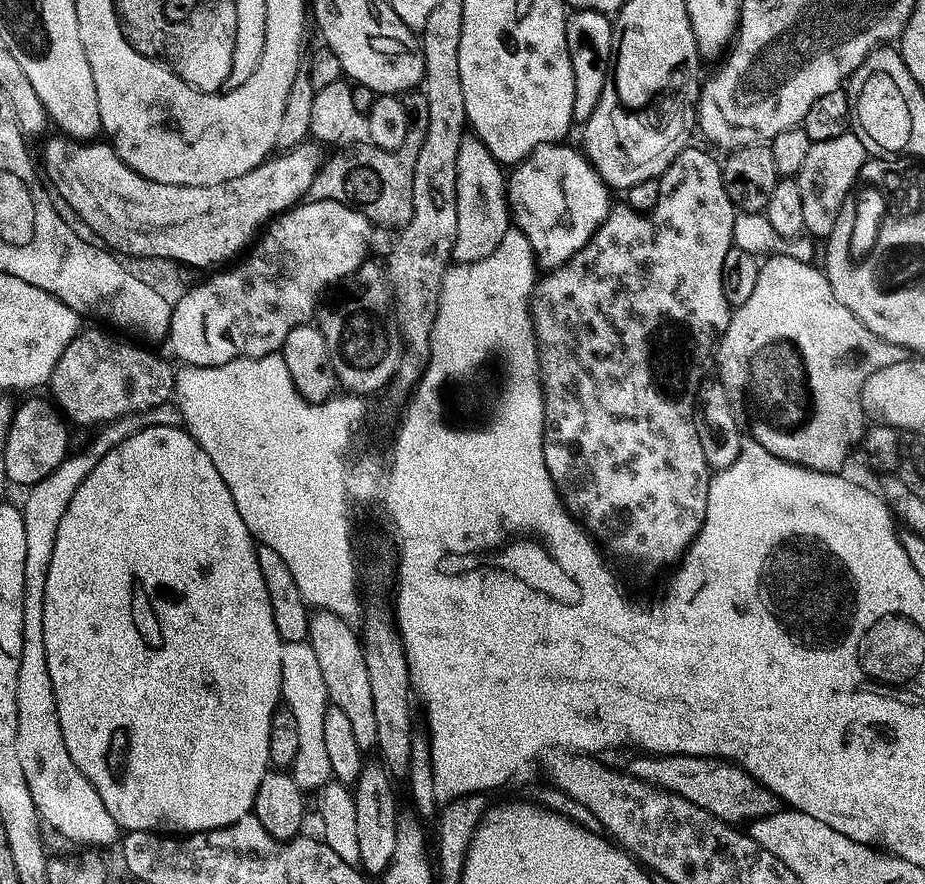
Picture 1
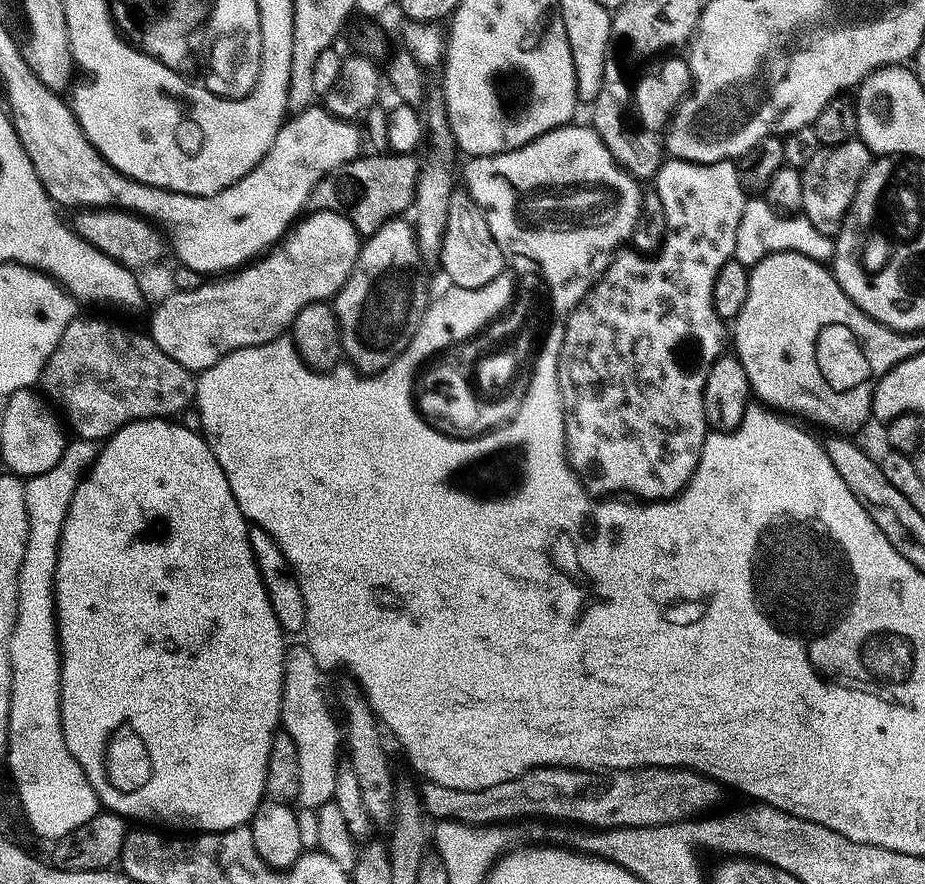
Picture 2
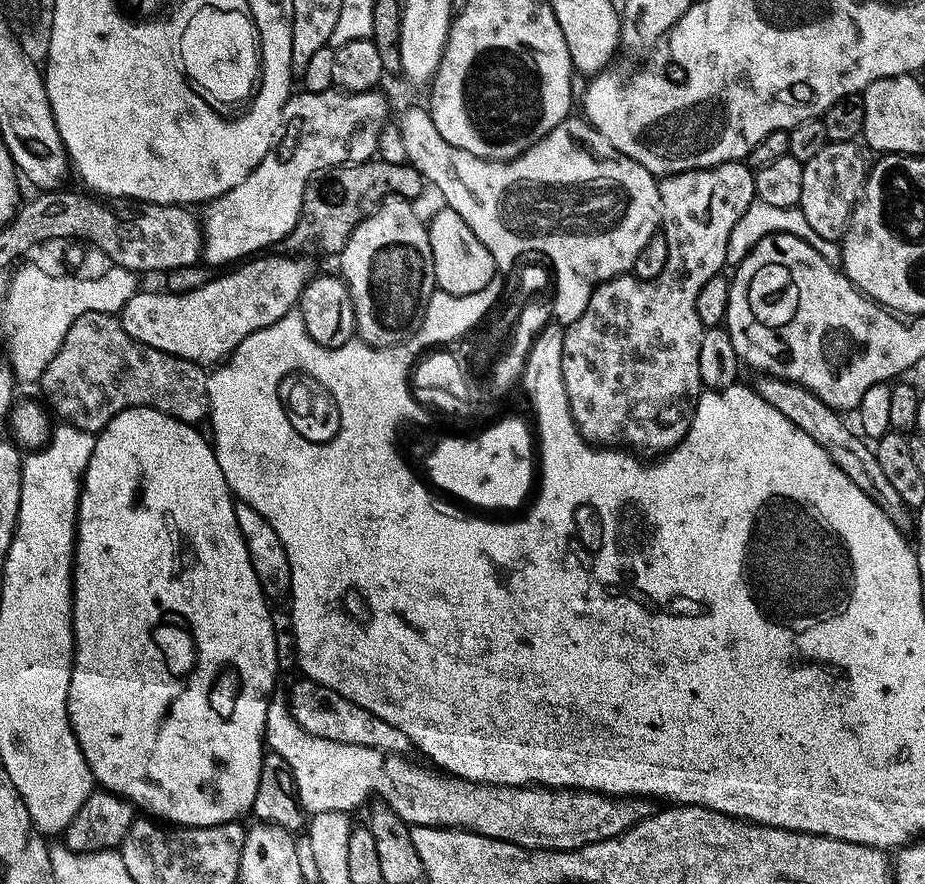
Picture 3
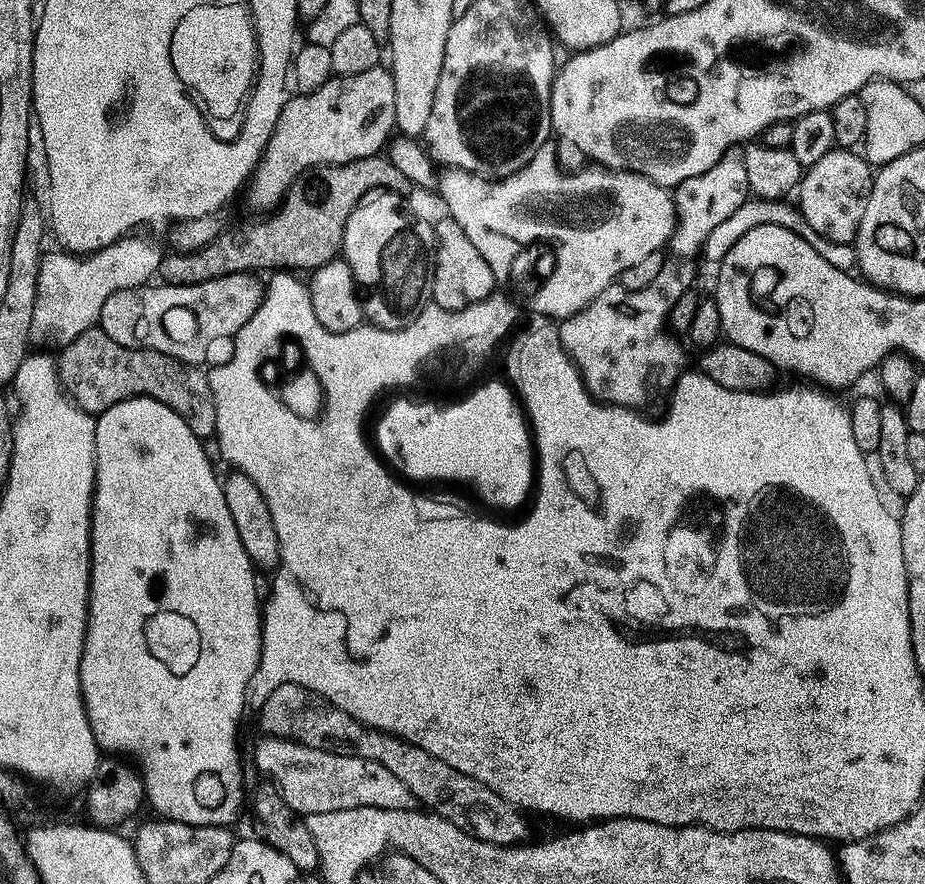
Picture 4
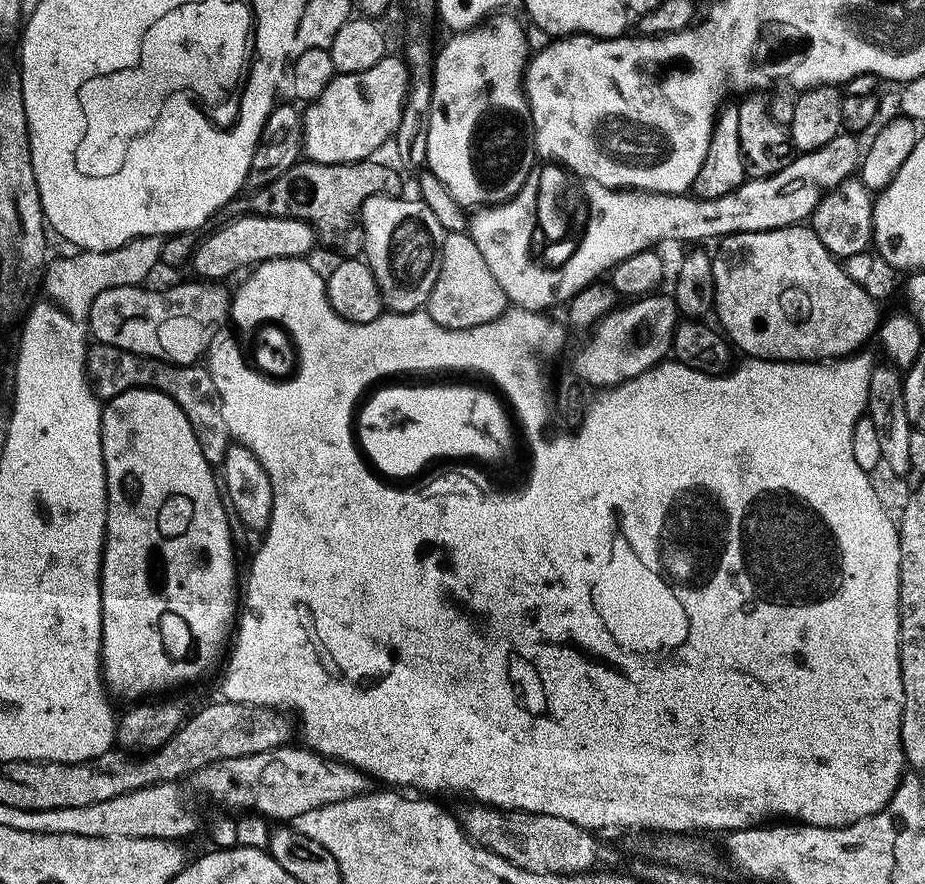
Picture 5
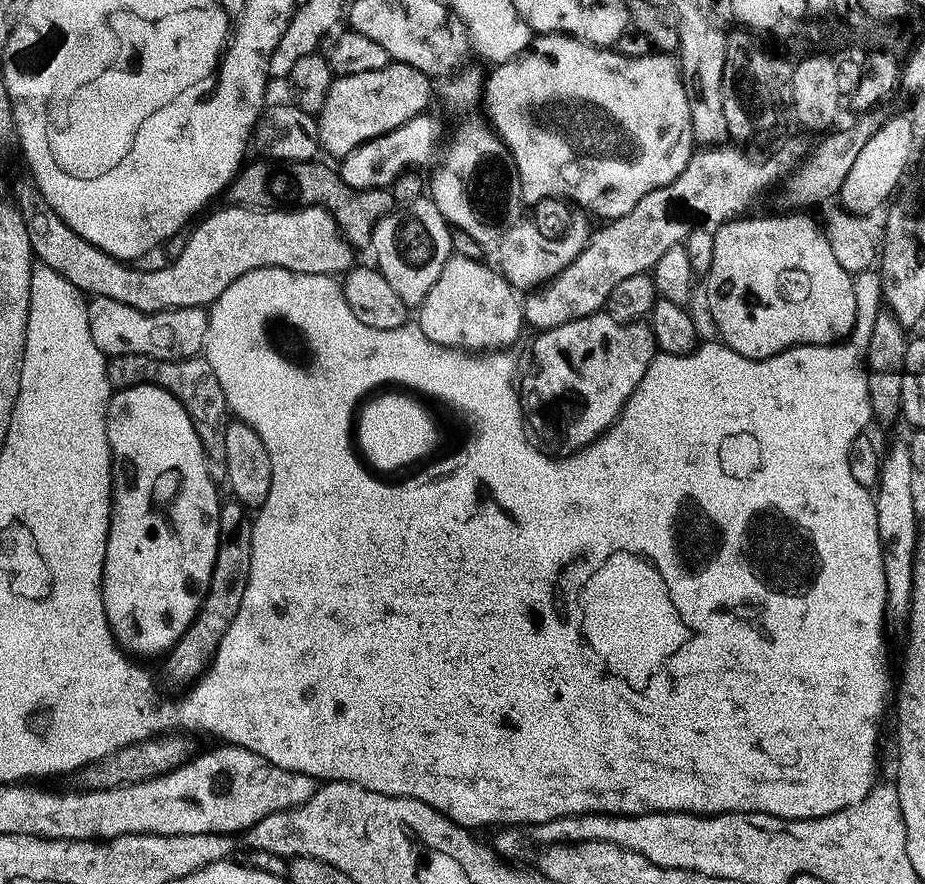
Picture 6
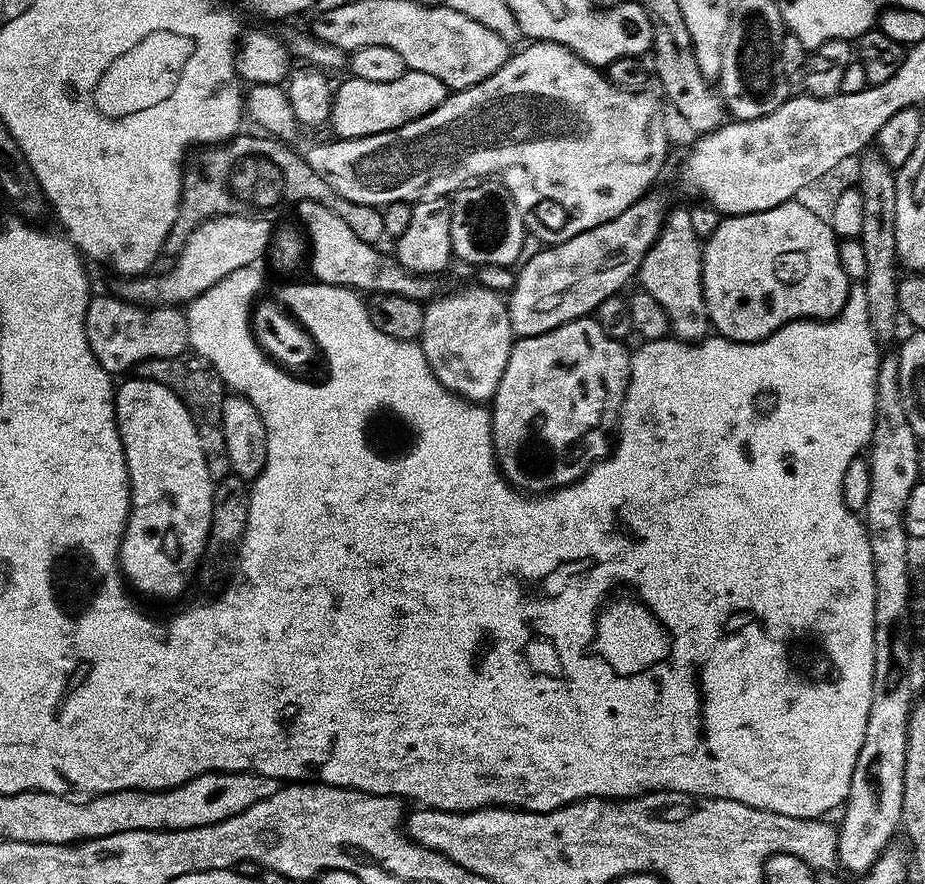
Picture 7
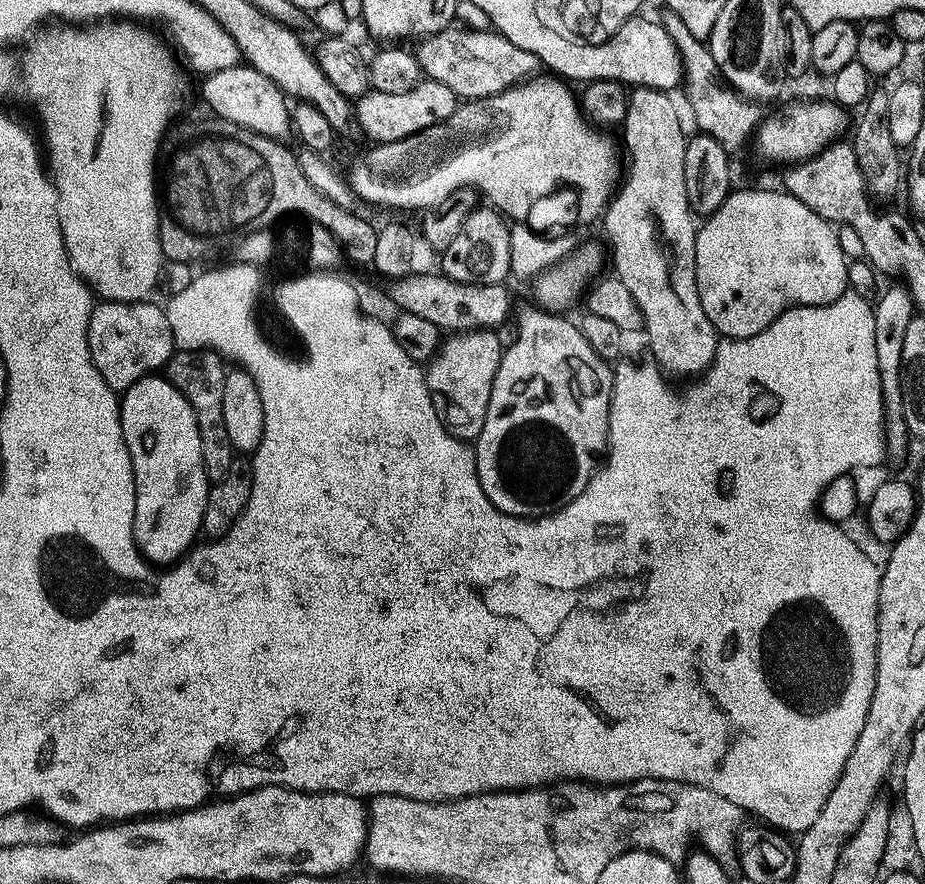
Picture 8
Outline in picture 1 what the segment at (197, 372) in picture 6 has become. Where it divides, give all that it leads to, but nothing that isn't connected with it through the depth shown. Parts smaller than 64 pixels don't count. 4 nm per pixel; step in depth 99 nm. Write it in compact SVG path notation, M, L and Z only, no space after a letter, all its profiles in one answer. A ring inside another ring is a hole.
M81 331L76 340L70 342L54 370L50 381L51 399L73 425L85 424L95 429L124 416L134 416L173 403L177 369L171 368L162 357L144 348L135 348L119 340L124 338L116 336Z

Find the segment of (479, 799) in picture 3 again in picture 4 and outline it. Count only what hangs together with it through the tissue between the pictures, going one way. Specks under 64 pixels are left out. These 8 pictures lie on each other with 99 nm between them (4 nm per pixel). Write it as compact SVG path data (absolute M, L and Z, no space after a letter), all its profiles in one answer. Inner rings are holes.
M261 739L256 748L256 768L280 791L293 812L307 818L314 814L334 814L338 810L377 808L411 812L418 801L386 766L351 754L333 754L307 748L292 740Z

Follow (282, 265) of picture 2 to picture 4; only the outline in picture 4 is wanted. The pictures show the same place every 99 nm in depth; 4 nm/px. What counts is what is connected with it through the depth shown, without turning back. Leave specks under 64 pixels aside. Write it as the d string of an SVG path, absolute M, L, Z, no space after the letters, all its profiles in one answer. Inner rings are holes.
M249 274L218 278L198 286L145 286L119 292L102 306L99 327L118 346L145 348L181 360L183 364L223 364L231 357L236 336L264 302L265 285L256 280L259 279Z

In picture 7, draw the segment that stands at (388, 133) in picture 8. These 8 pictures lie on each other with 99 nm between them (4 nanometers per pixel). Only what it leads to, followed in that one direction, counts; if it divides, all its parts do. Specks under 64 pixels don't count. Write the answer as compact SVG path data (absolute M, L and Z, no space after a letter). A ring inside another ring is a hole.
M408 71L395 82L362 82L348 78L341 88L339 85L335 89L330 128L342 140L357 140L397 132L402 126L438 110L438 106L442 106L449 95L449 88L431 74Z

